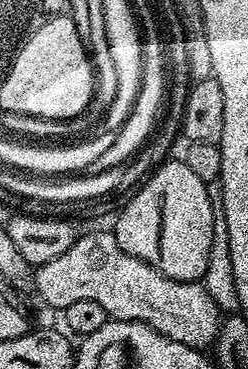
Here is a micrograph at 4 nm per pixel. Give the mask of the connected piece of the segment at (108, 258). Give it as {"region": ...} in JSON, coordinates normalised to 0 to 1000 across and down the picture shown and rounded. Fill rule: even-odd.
{"region":[[[456,626],[347,629],[310,642],[242,699],[149,718],[129,780],[202,835],[262,840],[339,808],[419,829],[431,859],[589,878],[613,894],[762,943],[831,949],[879,916],[887,837],[806,764],[698,759],[565,699],[516,688],[468,656]]]}

